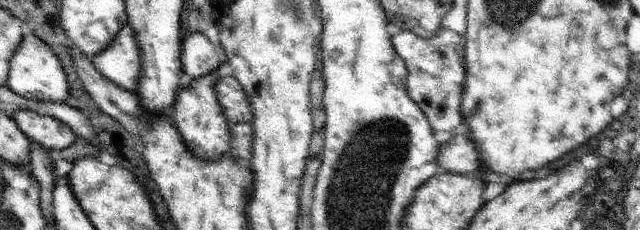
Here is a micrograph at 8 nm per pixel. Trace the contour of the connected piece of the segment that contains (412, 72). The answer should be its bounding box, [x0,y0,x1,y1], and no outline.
[393,29,465,133]

